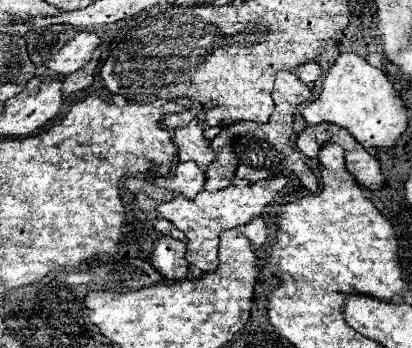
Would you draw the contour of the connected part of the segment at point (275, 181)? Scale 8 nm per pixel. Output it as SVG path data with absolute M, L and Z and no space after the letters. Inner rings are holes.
M277 175L274 178L260 181L260 183L250 183L246 187L236 187L230 185L222 191L210 193L202 191L196 199L186 199L182 195L174 197L172 201L166 201L158 205L158 213L172 221L180 231L186 233L188 239L188 253L186 261L204 273L216 271L218 269L218 237L226 229L236 229L240 225L246 225L252 217L260 215L262 209L274 199L278 191L282 191L288 183L288 178Z

